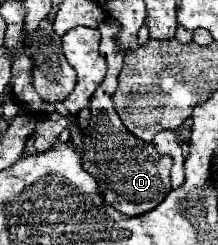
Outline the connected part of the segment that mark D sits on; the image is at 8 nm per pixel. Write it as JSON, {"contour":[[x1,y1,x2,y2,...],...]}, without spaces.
{"contour":[[109,19,109,21,103,21,99,25,99,31,101,31,101,55,107,59,107,75,105,75,103,83,99,85,97,93,91,99,91,121,89,121,89,129,83,131,83,139,85,139,85,145,87,145,87,149,83,153,83,169,87,169,97,179,99,189,101,189,105,201,111,207,115,207,123,215,133,217,133,215,141,215,141,213,147,213,153,207,157,207,167,197,167,193,171,191,171,177,169,177,171,157,169,155,159,155,151,143,139,141,133,133,129,133,125,129,119,115,115,113,115,103,113,103,111,97,117,89,117,75,119,75,121,65,123,65,123,47,117,43,119,25,113,19]]}

